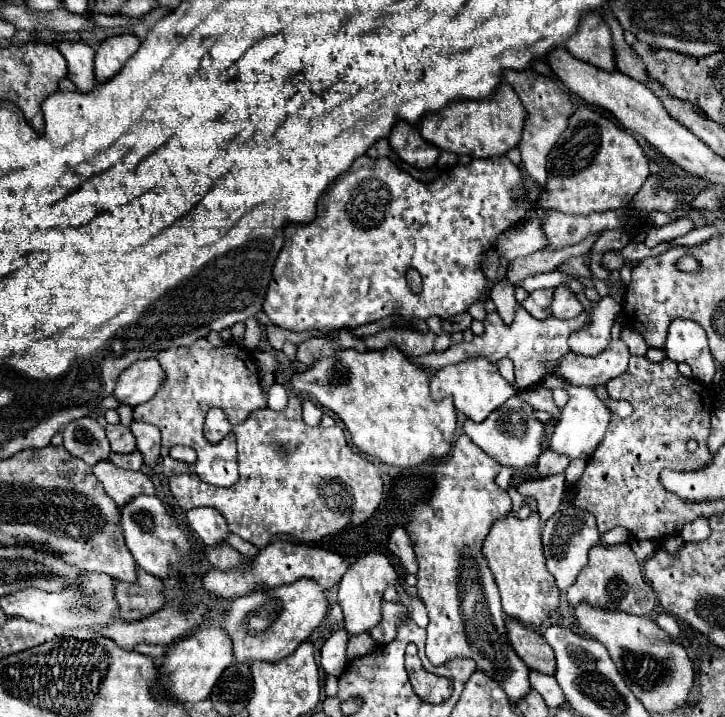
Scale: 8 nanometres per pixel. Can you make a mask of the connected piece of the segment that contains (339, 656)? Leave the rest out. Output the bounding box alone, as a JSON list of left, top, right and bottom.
[320,628,348,676]

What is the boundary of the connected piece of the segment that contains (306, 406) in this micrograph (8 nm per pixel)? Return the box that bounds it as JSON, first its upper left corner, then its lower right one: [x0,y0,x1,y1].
[302,398,324,426]

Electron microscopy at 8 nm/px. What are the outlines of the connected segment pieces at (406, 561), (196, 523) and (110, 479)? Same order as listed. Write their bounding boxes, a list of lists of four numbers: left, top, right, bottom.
[[388,526,418,574],[188,508,230,546],[94,460,154,508]]

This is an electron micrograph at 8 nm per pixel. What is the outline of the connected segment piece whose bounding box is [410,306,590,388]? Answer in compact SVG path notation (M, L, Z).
M516 306L516 316L514 316L514 322L510 326L506 326L502 322L502 318L498 316L498 312L492 312L486 316L484 320L484 334L482 336L476 336L472 342L462 342L462 344L452 344L446 352L442 354L424 354L420 358L412 358L410 362L420 366L420 368L434 368L438 370L440 366L446 366L446 364L452 364L452 362L460 362L464 358L476 358L476 356L484 356L484 358L490 358L490 362L498 362L500 358L508 356L512 362L514 362L514 372L516 372L516 384L520 388L532 388L536 386L538 382L544 380L544 376L552 370L552 366L556 366L556 362L570 352L568 348L568 336L584 326L588 326L590 322L590 314L588 312L582 312L578 318L572 318L572 320L560 320L560 318L546 318L546 320L536 320L534 316L530 316L526 310L522 310L520 306Z

